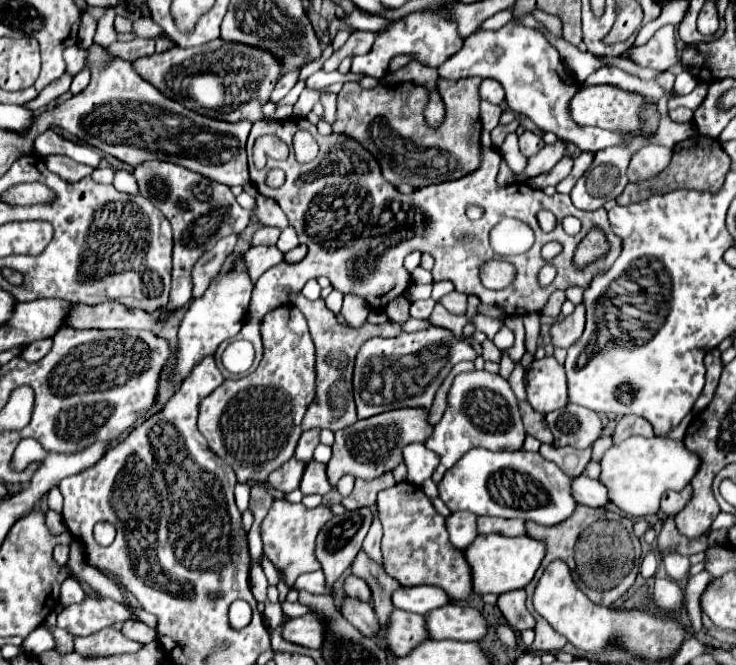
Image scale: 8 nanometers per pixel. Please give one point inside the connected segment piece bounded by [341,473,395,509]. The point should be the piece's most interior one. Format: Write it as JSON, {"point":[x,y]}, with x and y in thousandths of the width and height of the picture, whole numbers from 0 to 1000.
{"point":[496,741]}

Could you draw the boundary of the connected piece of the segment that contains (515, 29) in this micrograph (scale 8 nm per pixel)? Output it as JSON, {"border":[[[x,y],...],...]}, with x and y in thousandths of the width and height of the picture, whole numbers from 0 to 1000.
{"border":[[[689,35],[675,47],[648,47],[632,59],[632,68],[624,80],[610,86],[596,101],[599,119],[632,119],[632,116],[667,116],[675,119],[686,134],[686,149],[692,161],[702,170],[711,170],[724,179],[738,197],[751,197],[760,209],[779,215],[789,227],[814,227],[830,218],[844,218],[844,203],[836,203],[811,191],[787,191],[770,173],[770,155],[781,143],[784,122],[765,101],[765,92],[757,74],[727,44],[713,38]]]}

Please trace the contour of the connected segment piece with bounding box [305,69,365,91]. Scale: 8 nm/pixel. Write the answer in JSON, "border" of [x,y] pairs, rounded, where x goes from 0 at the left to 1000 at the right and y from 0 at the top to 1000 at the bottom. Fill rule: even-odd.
{"border":[[[431,107],[431,110],[425,110],[420,119],[417,119],[417,134],[439,134],[439,131],[447,131],[447,128],[452,128],[452,125],[458,125],[458,122],[463,122],[463,125],[469,125],[469,122],[488,122],[490,116],[495,116],[493,111],[481,111],[473,108],[471,111],[458,110],[458,107],[450,107],[450,110],[444,110],[444,107]]]}

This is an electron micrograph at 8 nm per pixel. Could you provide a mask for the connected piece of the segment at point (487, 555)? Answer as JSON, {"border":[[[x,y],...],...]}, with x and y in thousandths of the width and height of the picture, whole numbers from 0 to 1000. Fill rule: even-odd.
{"border":[[[651,805],[640,823],[629,826],[629,835],[640,853],[643,868],[643,892],[689,892],[700,886],[711,886],[727,865],[732,847],[740,838],[740,820],[716,805],[708,808],[681,808],[681,805]]]}

